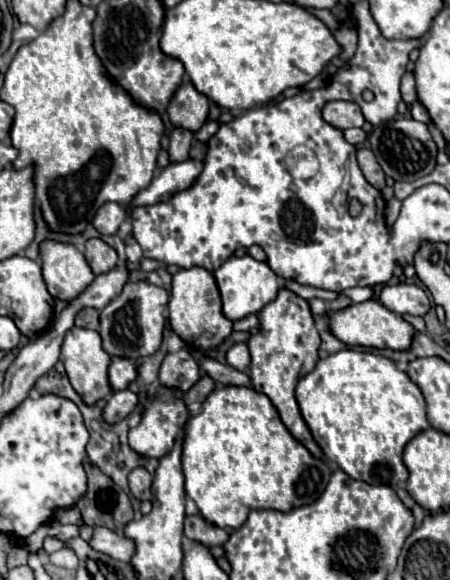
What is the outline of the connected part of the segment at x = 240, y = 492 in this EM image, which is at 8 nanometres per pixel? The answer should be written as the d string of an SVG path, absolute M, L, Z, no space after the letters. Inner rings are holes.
M252 386L214 388L202 402L202 410L188 418L182 444L182 472L186 478L186 496L196 502L200 514L208 522L230 530L240 528L246 522L248 512L256 508L288 512L292 508L312 504L320 498L330 480L328 462L312 456L282 424L270 398L256 392Z

